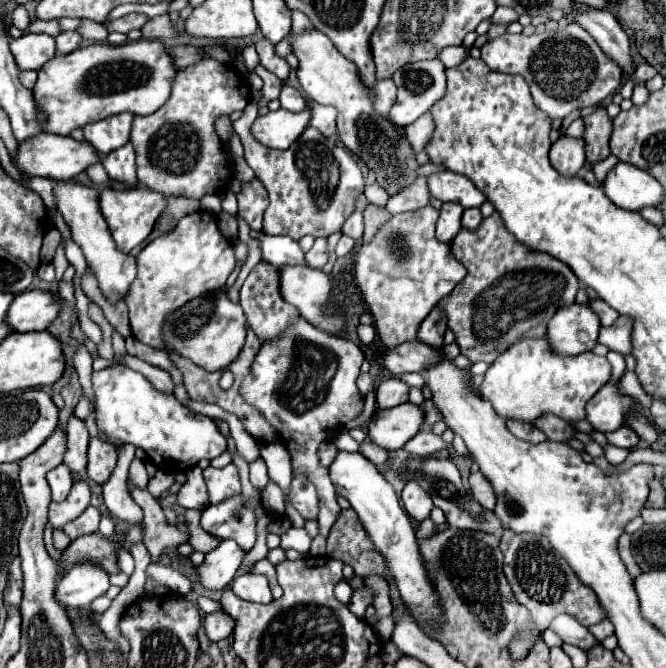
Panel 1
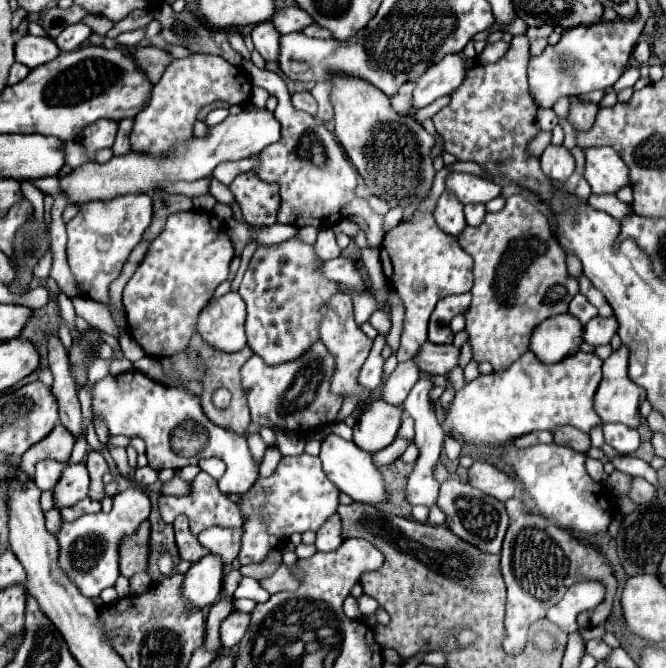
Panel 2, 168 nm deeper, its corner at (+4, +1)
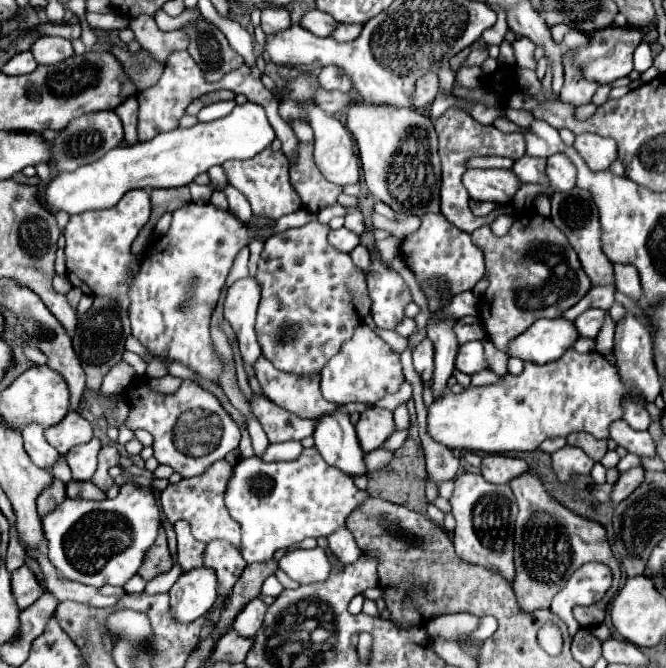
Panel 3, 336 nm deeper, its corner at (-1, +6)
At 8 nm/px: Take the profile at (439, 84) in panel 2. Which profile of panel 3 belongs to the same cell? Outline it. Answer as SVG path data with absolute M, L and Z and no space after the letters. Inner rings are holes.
M486 44L480 48L480 50L472 50L468 54L468 58L460 64L460 68L470 68L470 66L482 66L482 62L488 58L488 50L486 50Z

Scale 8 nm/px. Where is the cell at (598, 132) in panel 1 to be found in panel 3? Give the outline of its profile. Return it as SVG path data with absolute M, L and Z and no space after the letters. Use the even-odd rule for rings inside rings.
M566 52L568 60L564 60L564 86L560 92L560 100L572 106L584 106L592 102L592 96L596 94L598 86L594 82L588 82L582 78L582 74L576 72L572 66L572 56Z

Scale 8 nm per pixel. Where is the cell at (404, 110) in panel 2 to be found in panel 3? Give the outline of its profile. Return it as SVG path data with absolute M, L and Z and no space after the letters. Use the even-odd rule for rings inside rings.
M436 72L426 74L424 78L420 78L420 80L416 82L416 88L414 88L412 94L414 94L414 96L412 96L410 100L412 100L412 108L414 108L414 110L422 110L422 108L426 108L428 104L432 104L432 100L434 100L436 94L438 94L438 76L436 76Z

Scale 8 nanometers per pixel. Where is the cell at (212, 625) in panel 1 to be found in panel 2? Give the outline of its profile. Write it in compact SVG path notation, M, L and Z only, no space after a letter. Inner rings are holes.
M233 611L229 617L225 617L225 621L221 623L221 641L225 649L231 649L233 645L237 645L241 641L241 637L245 635L249 627L249 615L241 613L241 611Z

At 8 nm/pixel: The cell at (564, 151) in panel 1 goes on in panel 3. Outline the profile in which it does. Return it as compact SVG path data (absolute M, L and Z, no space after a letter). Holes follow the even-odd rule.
M554 154L548 158L546 174L550 178L550 186L556 192L566 192L576 186L576 170L574 164L566 158L566 154Z

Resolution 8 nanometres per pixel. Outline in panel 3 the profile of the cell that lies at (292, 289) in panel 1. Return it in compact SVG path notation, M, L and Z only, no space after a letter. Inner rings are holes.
M358 324L354 330L354 336L346 340L340 352L334 354L330 362L324 366L322 396L340 406L350 402L376 404L386 394L396 392L402 380L404 380L404 374L402 374L398 354L382 338L378 338L368 324Z

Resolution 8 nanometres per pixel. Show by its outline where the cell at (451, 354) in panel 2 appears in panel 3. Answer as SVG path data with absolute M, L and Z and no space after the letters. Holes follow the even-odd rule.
M474 340L474 342L460 344L458 354L456 354L456 368L464 374L474 374L478 370L484 370L486 360L482 354L482 342Z

